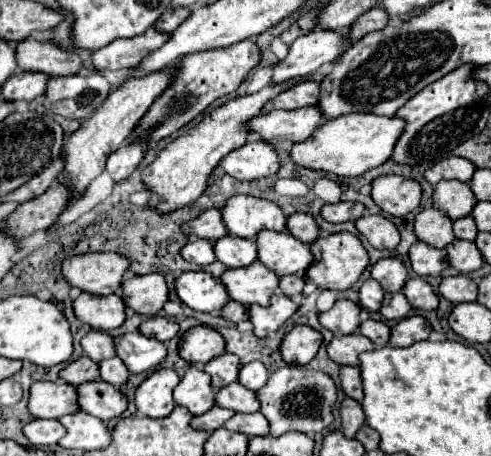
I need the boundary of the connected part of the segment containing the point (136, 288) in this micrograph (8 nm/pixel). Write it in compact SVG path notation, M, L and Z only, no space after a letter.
M162 274L132 276L122 282L124 302L138 314L156 316L168 300L168 286Z

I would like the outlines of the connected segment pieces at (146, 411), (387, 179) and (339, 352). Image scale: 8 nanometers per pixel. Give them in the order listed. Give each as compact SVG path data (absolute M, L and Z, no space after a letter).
M156 370L150 374L136 390L136 408L142 416L148 418L166 418L176 402L172 398L172 390L178 386L180 378L174 370Z
M380 176L372 184L372 200L392 216L406 216L418 208L422 186L402 176Z
M360 332L348 334L348 336L336 336L330 344L328 344L328 356L340 364L340 366L358 366L358 354L366 352L366 350L374 350L374 344L362 336Z

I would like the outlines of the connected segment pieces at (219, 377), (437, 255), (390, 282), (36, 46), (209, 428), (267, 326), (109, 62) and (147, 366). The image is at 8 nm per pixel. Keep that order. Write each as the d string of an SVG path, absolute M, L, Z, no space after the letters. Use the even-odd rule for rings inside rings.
M222 354L222 356L212 358L210 362L204 364L204 372L208 372L212 376L214 390L228 386L226 382L230 382L230 384L236 382L238 370L240 370L240 362L234 354ZM214 382L220 382L220 384L214 384Z
M416 242L410 248L410 262L418 276L440 276L450 266L446 250L438 250L426 242Z
M382 258L374 264L372 278L382 284L384 292L400 292L408 280L408 270L398 258Z
M26 38L16 44L16 60L22 72L44 72L48 76L70 76L82 68L76 52L62 50L54 42L38 42L34 38Z
M214 406L212 410L208 410L206 414L202 416L194 416L192 420L192 426L196 430L206 430L206 432L214 432L216 428L222 428L226 420L230 420L236 412L234 410L226 410L226 408L220 408L220 406Z
M272 296L272 302L268 308L252 304L250 306L250 322L254 324L254 334L264 338L270 332L276 332L300 306L290 300L288 296Z
M148 28L144 34L128 40L116 40L92 54L92 64L96 70L120 70L120 68L132 68L136 62L140 62L148 52L160 48L168 40L166 34L156 32L154 28Z
M140 332L118 336L114 338L114 342L116 342L118 356L122 358L122 362L128 366L132 374L154 370L168 354L164 342L156 338L148 338Z

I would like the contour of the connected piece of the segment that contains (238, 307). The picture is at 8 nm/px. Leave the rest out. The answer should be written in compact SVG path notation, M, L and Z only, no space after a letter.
M230 300L224 308L222 308L222 318L230 320L230 322L240 322L240 320L246 320L248 314L246 314L246 306L236 302L236 300Z

